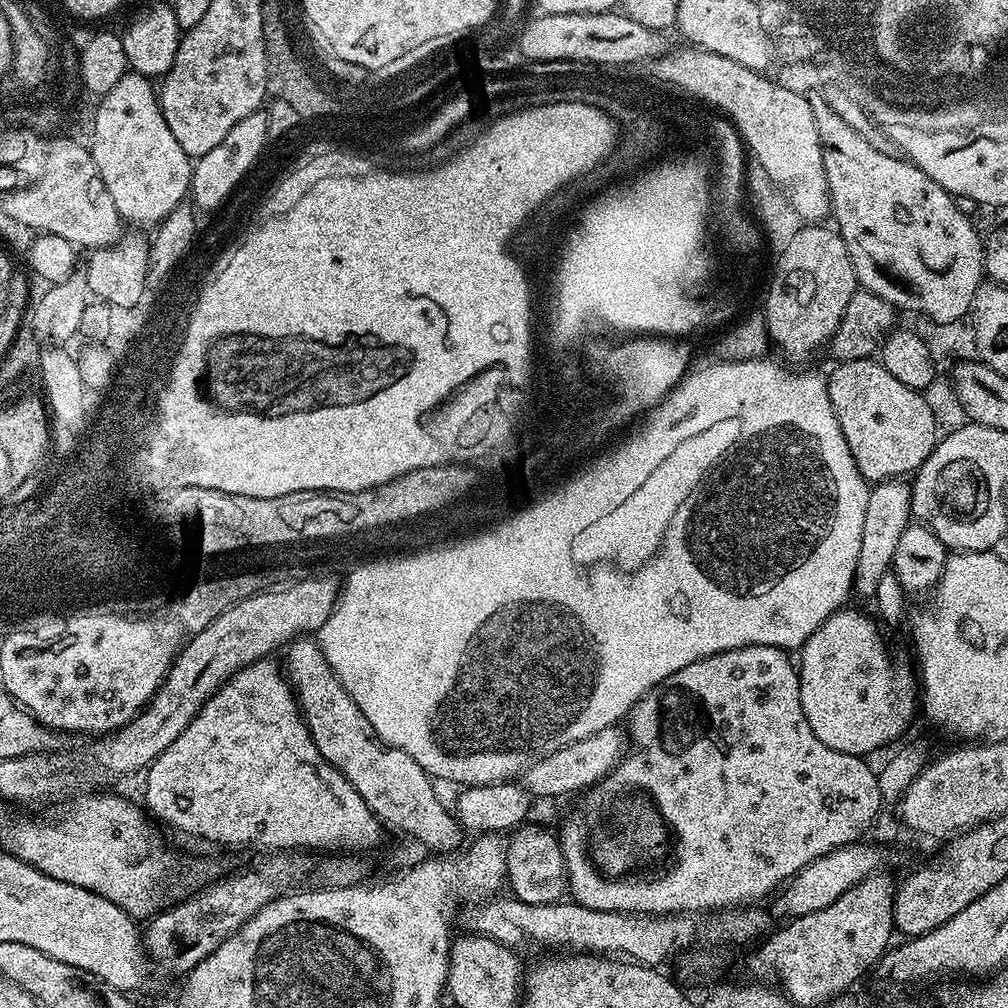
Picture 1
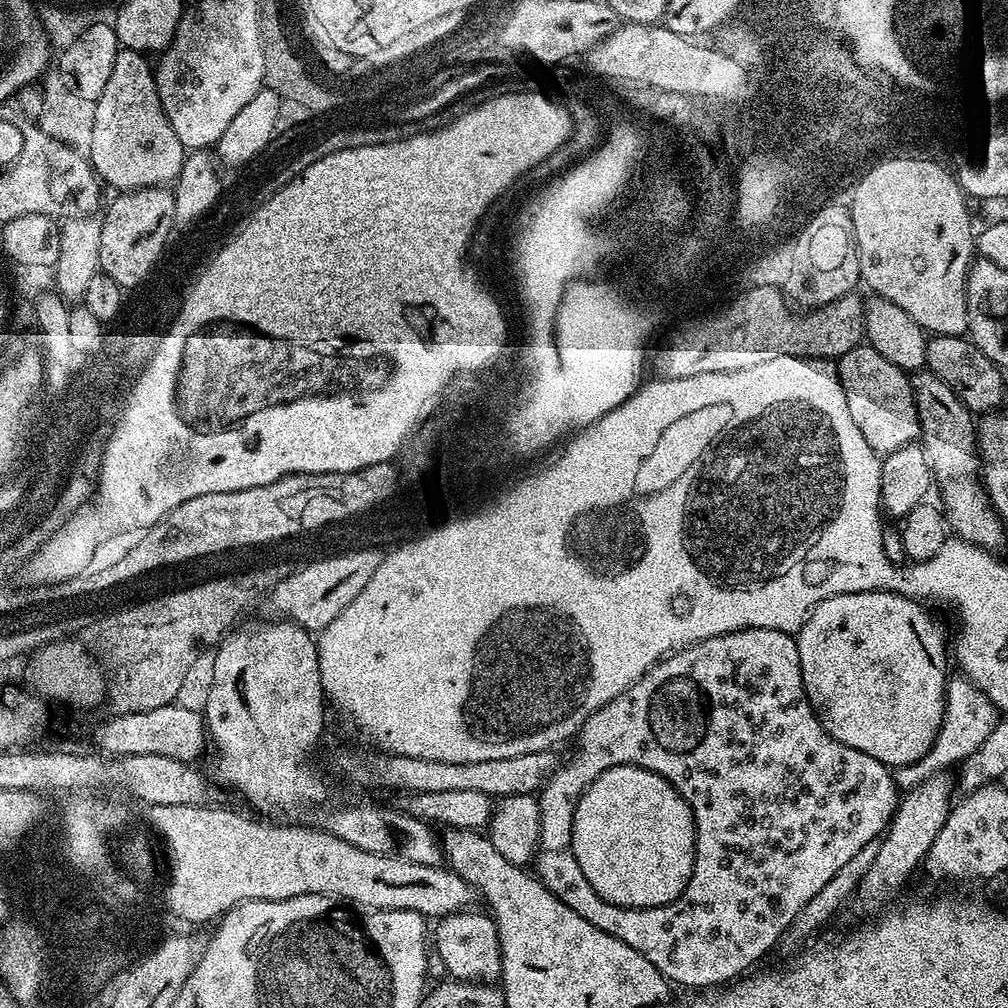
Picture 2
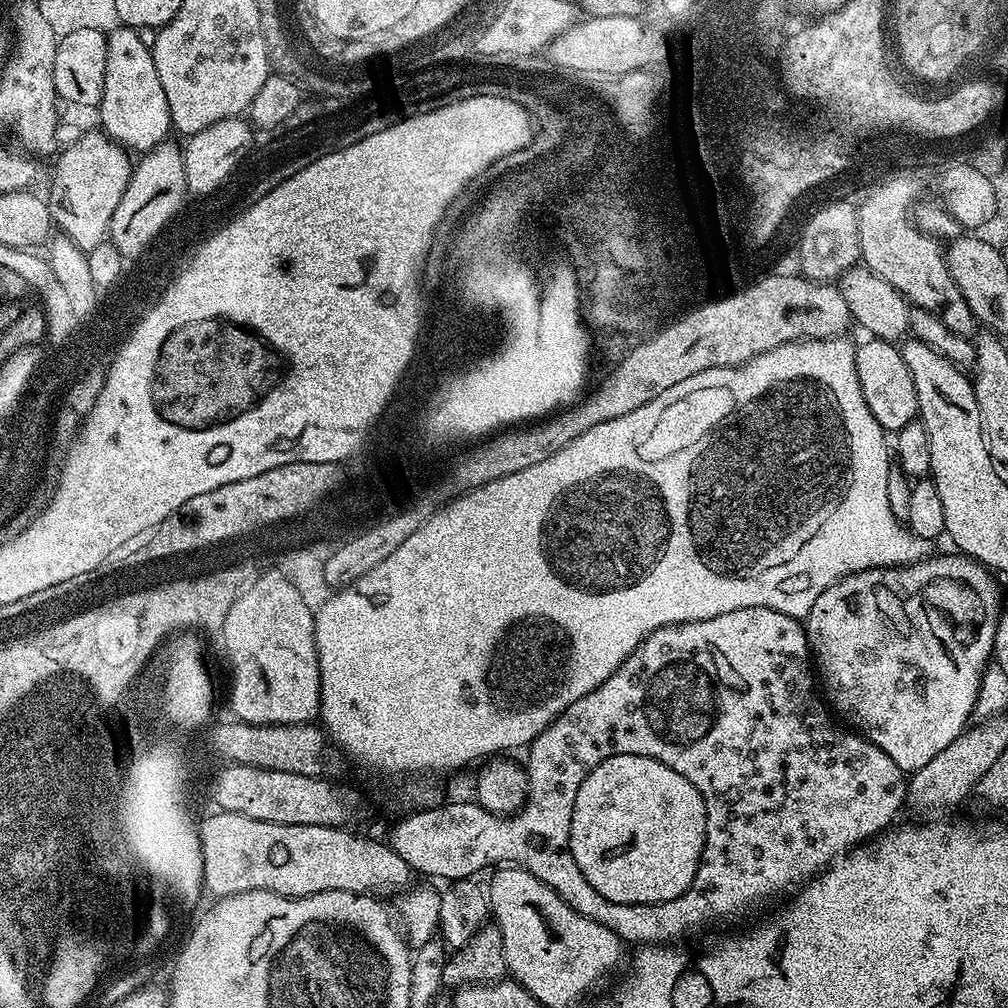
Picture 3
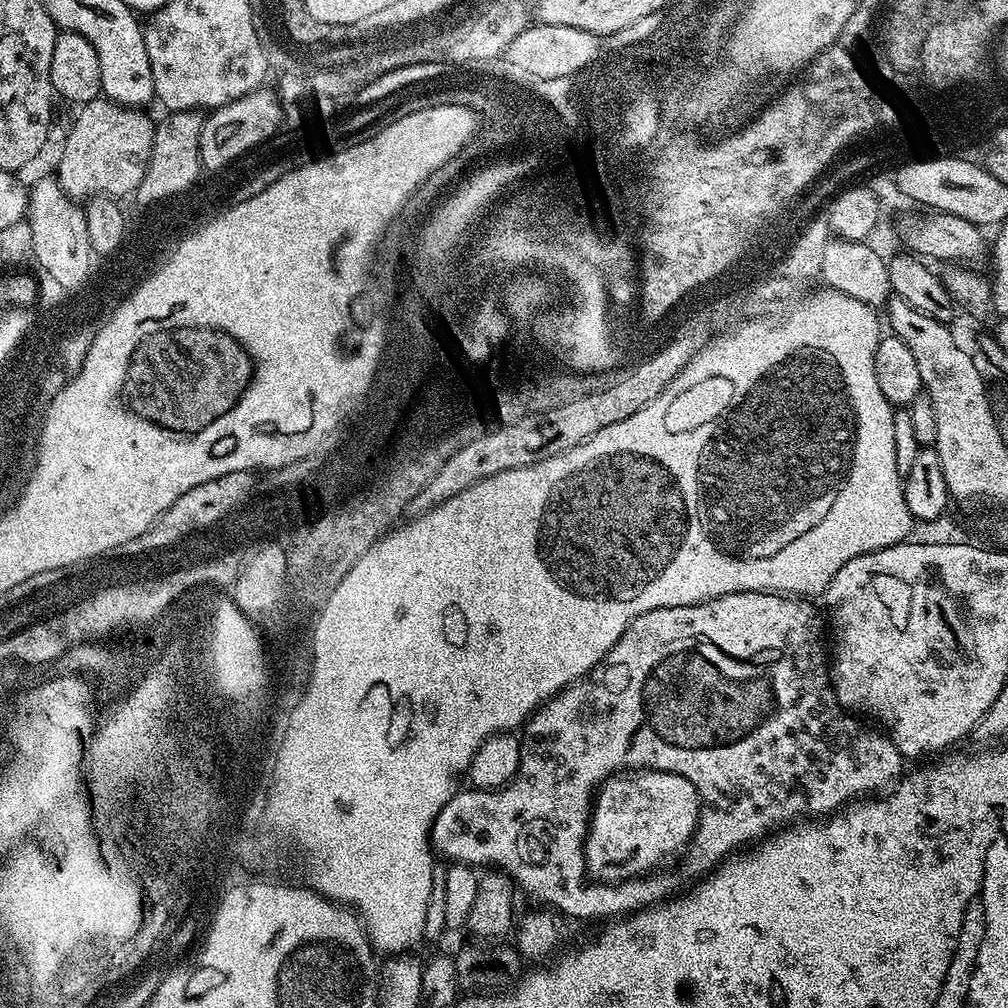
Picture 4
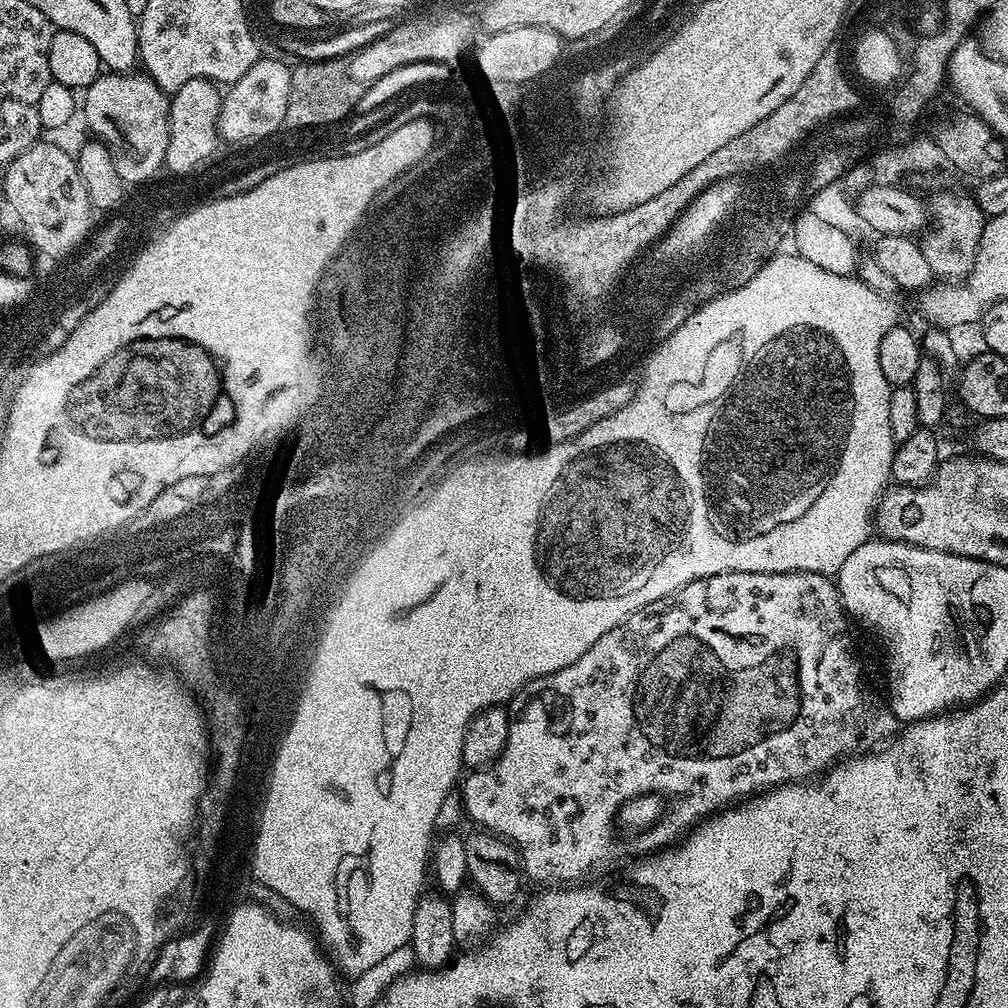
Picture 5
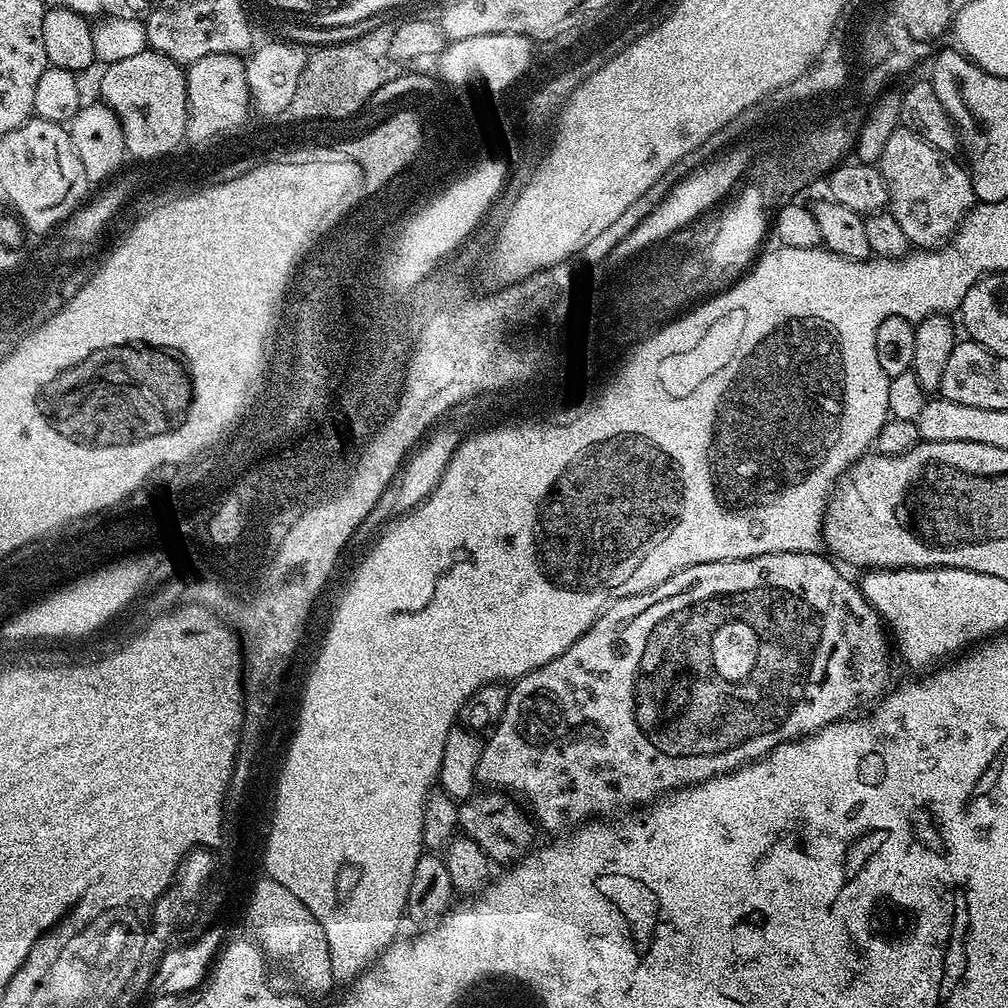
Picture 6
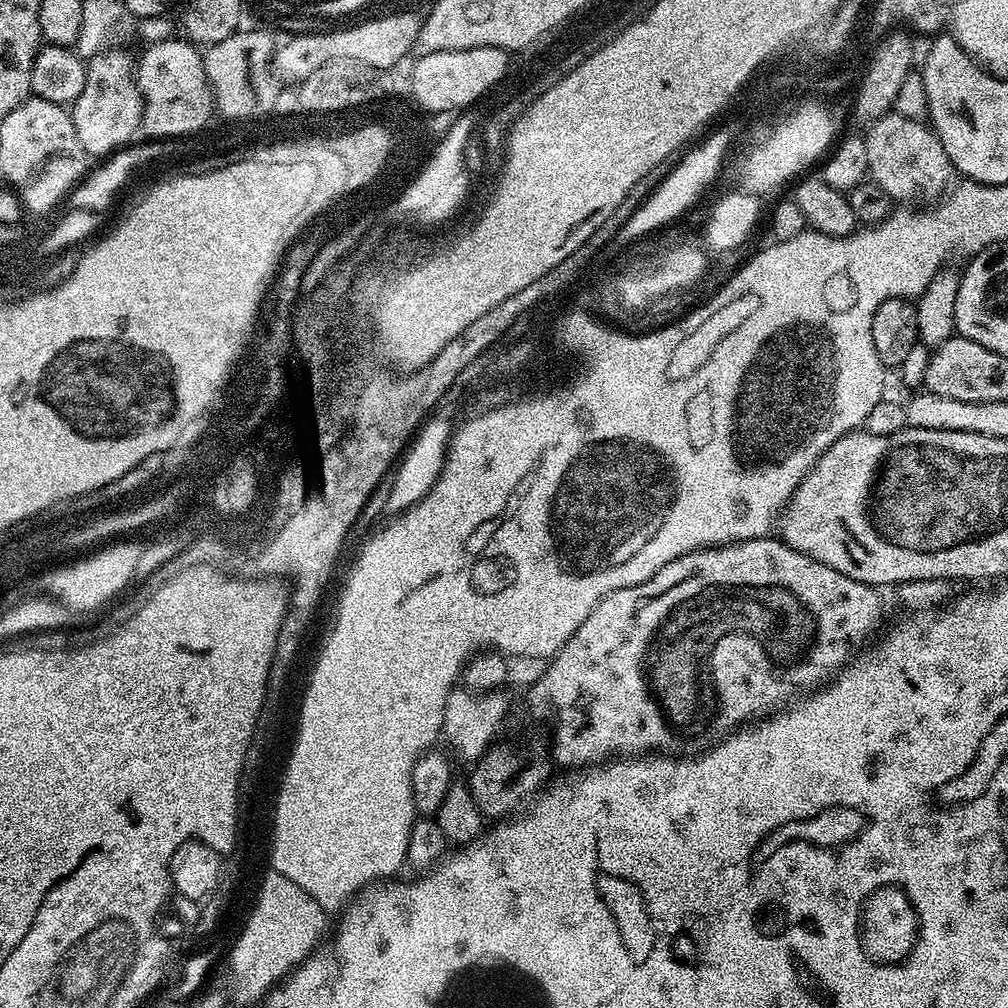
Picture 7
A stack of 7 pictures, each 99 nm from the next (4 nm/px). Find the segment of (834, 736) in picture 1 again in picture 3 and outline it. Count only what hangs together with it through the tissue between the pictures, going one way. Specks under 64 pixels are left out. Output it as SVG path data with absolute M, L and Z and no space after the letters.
M932 554L918 561L917 564L871 568L865 572L856 572L853 576L842 578L834 586L830 586L826 590L822 590L822 594L818 594L818 599L814 602L814 606L810 606L808 615L803 621L804 632L808 636L808 650L814 661L815 671L818 673L819 683L826 693L827 703L834 709L837 717L845 716L853 724L849 725L857 733L862 734L864 739L869 740L874 746L886 750L886 754L890 754L890 758L894 758L896 765L905 774L922 770L922 766L926 766L926 762L930 762L930 758L936 757L941 750L946 750L946 746L950 746L950 742L954 742L954 738L958 738L961 732L969 727L974 716L980 677L994 656L996 621L998 609L1002 604L1000 588L996 585L995 580L997 577L978 561L969 559L963 554L955 555L935 556Z

